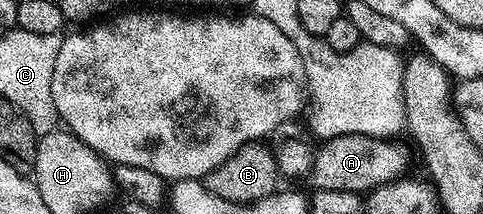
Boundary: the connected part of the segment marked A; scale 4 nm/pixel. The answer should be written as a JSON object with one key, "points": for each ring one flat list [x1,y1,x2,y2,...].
{"points":[[348,133,342,137,330,137,322,145,316,150,315,163,311,172,313,177,317,176,318,190,321,191,334,189,340,193,365,195,381,185,398,180,402,176,401,171,405,167,404,155,387,139]]}

